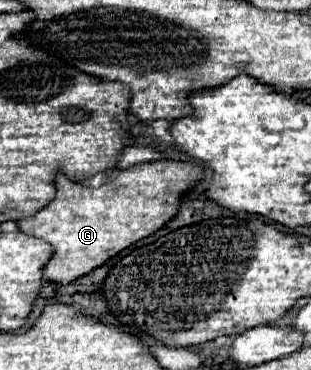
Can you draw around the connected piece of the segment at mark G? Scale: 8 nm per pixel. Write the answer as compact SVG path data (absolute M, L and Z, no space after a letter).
M154 161L134 165L120 171L114 179L98 189L84 183L72 183L62 173L56 177L58 193L46 209L34 217L18 221L20 231L38 237L54 245L52 263L44 267L44 277L68 285L96 267L102 267L108 259L128 249L136 241L154 235L162 229L180 209L182 197L204 179L204 167L184 161Z

